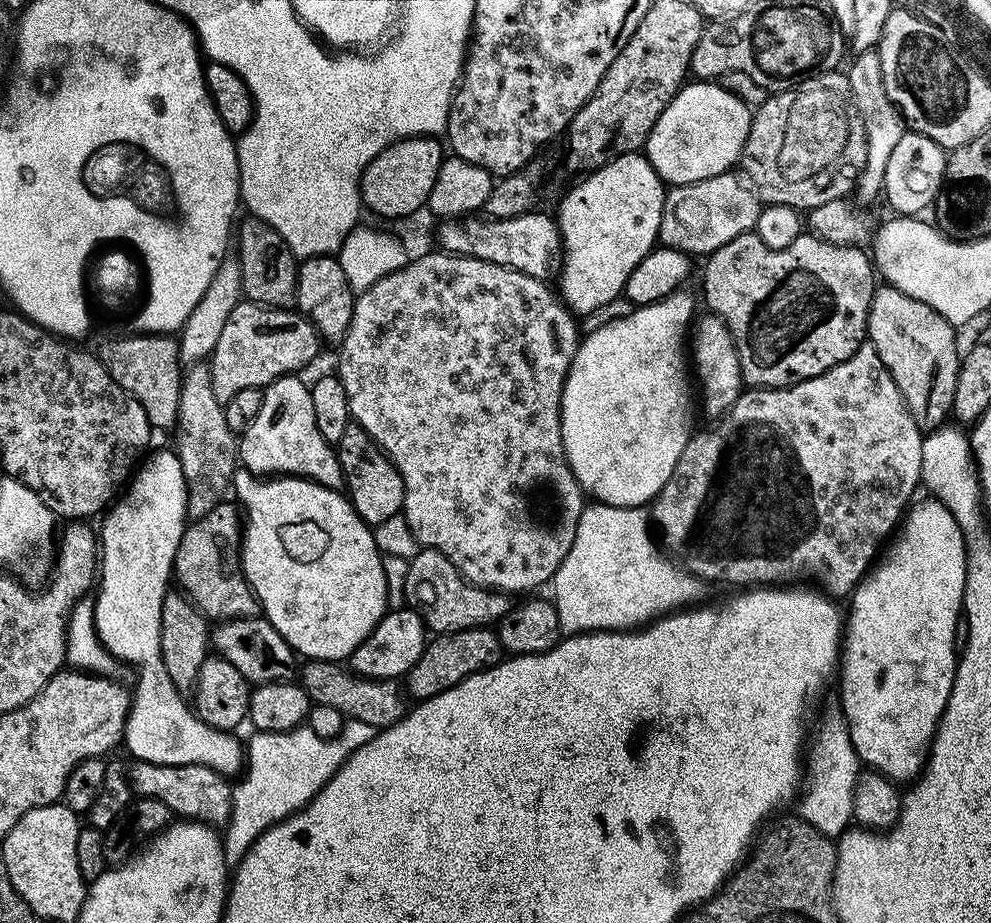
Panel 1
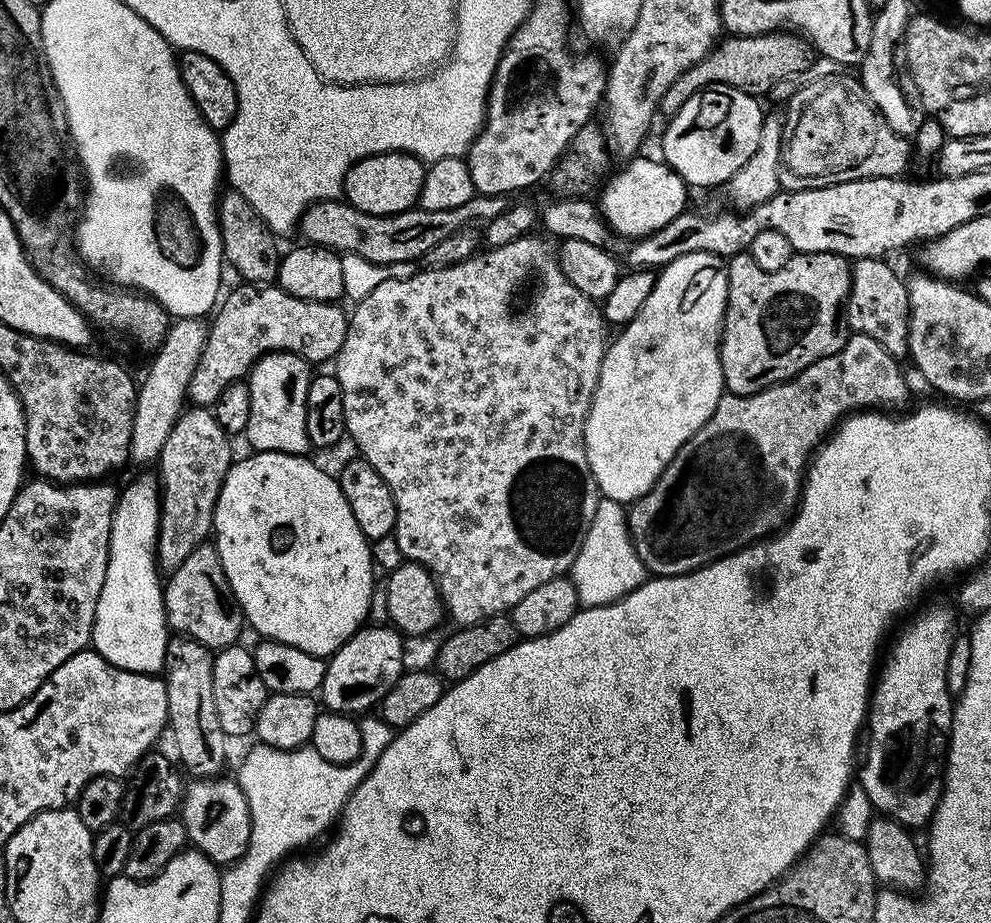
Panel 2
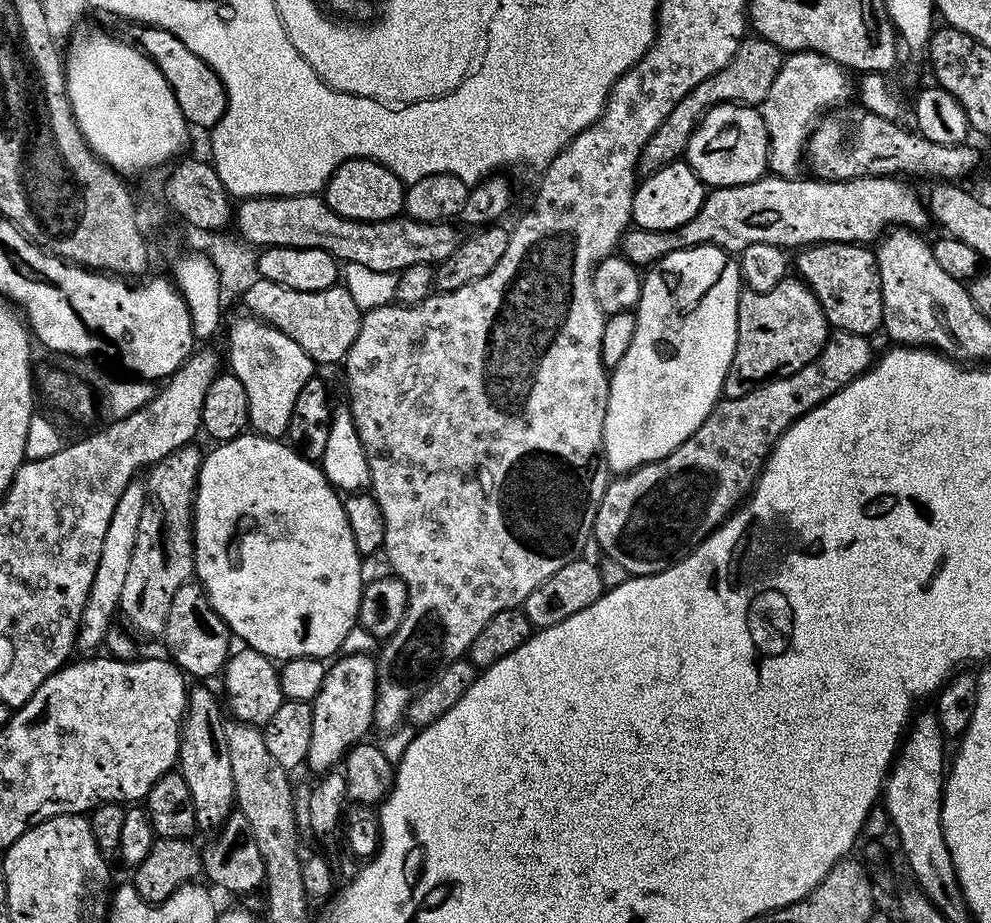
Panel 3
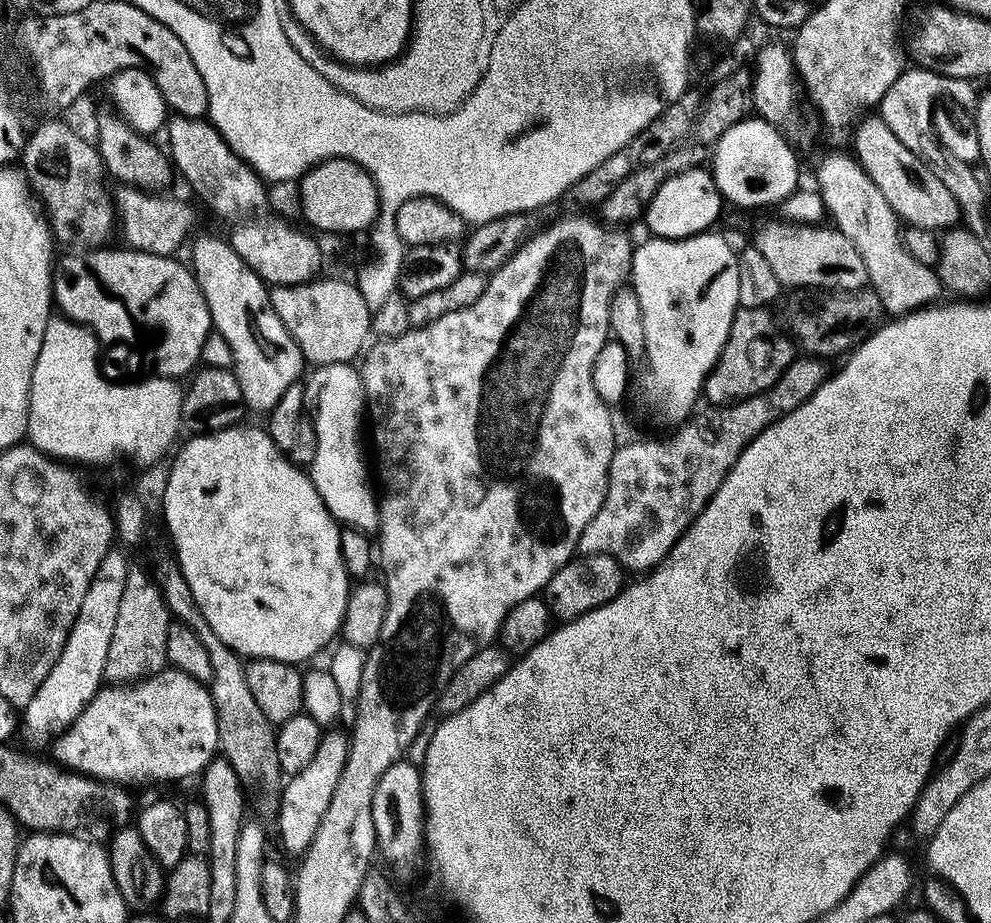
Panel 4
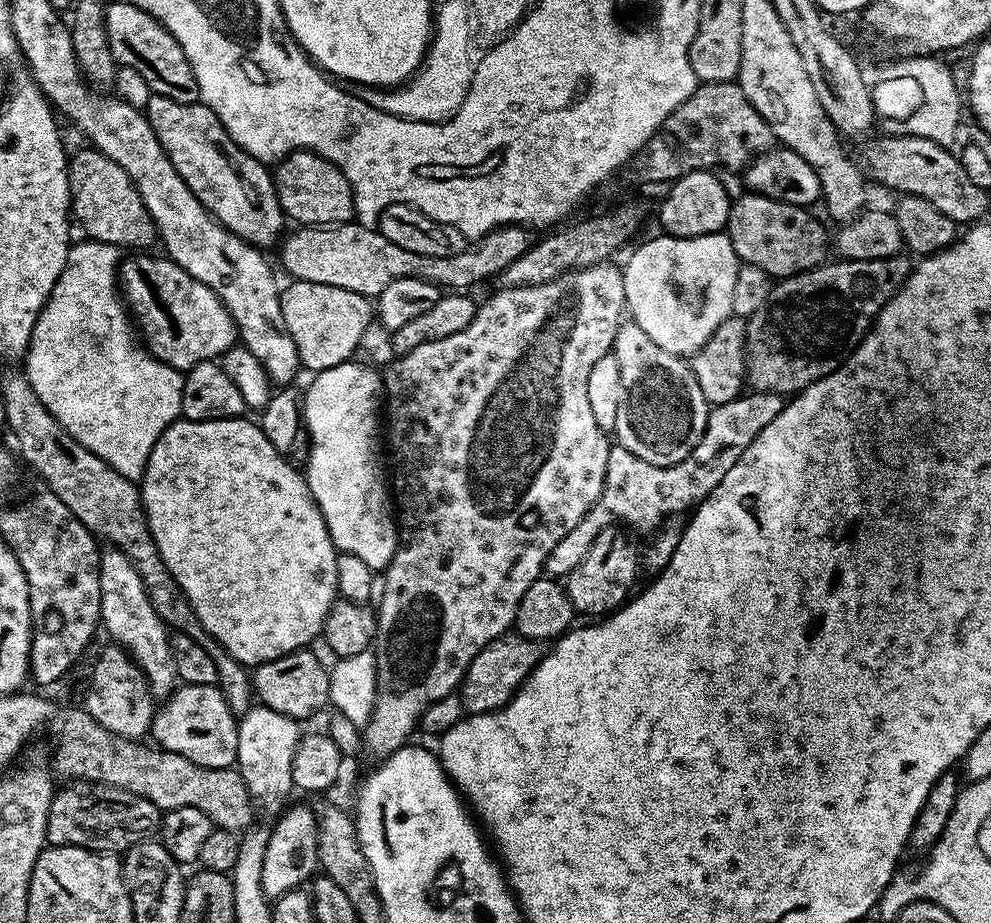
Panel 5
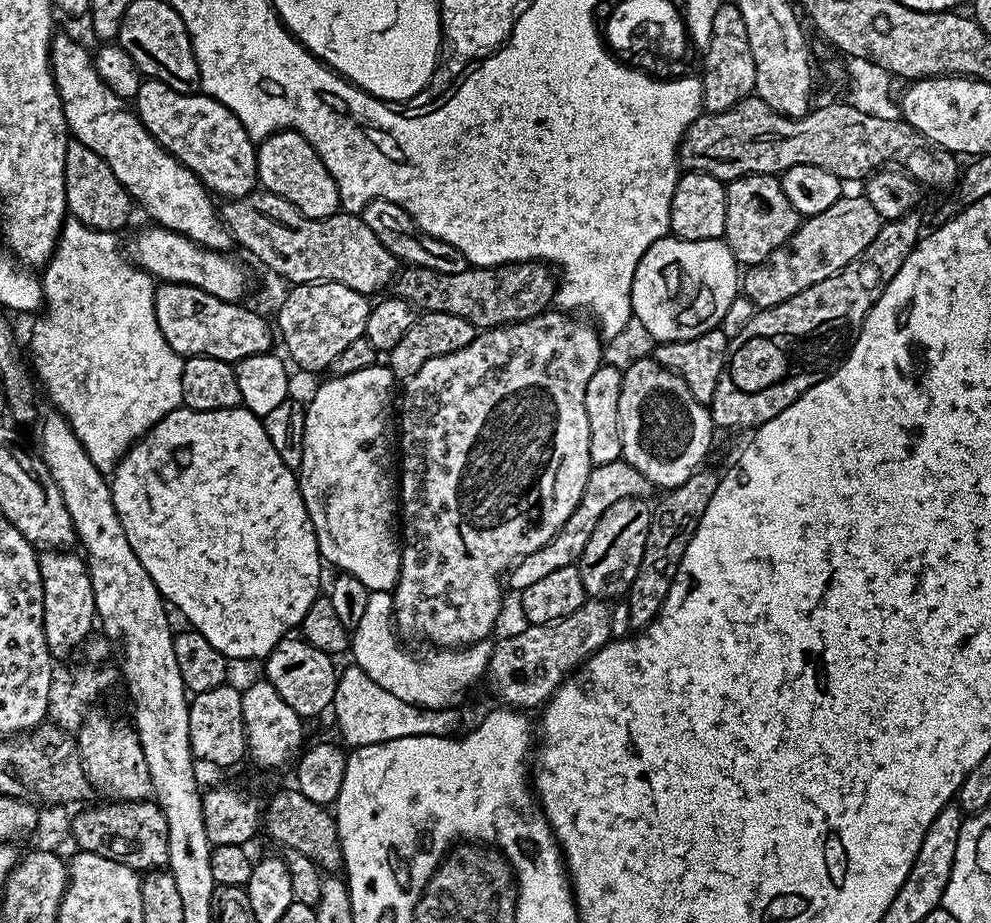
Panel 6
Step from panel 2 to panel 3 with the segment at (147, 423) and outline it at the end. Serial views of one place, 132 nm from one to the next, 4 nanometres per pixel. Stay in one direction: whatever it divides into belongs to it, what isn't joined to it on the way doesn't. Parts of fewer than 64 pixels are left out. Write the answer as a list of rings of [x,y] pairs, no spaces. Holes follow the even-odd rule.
[[[137,478],[130,482],[130,486],[126,486],[122,498],[118,498],[118,506],[114,506],[114,515],[110,518],[106,539],[102,541],[102,558],[98,558],[98,570],[94,570],[94,582],[90,586],[90,594],[86,598],[86,606],[82,610],[80,619],[80,629],[76,635],[76,648],[84,651],[81,653],[95,653],[99,649],[96,647],[99,644],[101,647],[107,641],[109,631],[113,627],[112,615],[117,615],[120,607],[122,586],[126,583],[126,573],[130,570],[134,541],[138,539],[138,522],[142,518],[147,497],[148,489],[145,481]]]

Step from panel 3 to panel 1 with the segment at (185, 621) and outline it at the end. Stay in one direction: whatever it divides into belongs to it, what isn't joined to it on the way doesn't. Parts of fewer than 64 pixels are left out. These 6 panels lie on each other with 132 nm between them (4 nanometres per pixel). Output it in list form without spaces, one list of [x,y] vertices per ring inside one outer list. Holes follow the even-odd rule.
[[[221,502],[202,518],[192,520],[185,527],[178,542],[174,580],[179,591],[191,600],[203,616],[212,622],[233,618],[256,618],[261,615],[258,598],[246,582],[240,569],[242,516],[235,503]]]

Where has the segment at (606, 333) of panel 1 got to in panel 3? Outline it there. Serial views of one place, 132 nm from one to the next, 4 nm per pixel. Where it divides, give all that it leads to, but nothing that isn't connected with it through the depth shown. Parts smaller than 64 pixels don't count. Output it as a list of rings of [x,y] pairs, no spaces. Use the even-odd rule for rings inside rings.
[[[703,244],[686,250],[674,250],[674,254],[666,254],[666,258],[651,265],[643,273],[642,279],[644,285],[640,303],[634,309],[636,313],[634,339],[630,341],[630,350],[626,350],[622,362],[618,362],[618,366],[611,369],[608,381],[608,405],[604,423],[604,459],[608,461],[609,469],[616,474],[633,472],[635,468],[640,468],[643,464],[666,458],[666,454],[670,454],[678,446],[682,446],[682,442],[686,442],[686,438],[690,438],[690,434],[694,434],[694,430],[698,430],[698,426],[702,426],[702,422],[706,422],[708,415],[722,399],[726,374],[730,370],[730,362],[734,358],[736,339],[738,338],[738,302],[742,291],[740,266],[723,248],[715,248],[713,244]]]

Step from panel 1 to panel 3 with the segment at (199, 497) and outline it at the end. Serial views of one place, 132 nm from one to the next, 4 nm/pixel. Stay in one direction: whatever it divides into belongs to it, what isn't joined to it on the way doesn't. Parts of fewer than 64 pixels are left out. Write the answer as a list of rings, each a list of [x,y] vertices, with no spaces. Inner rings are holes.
[[[195,443],[184,444],[147,469],[148,497],[142,510],[142,518],[138,522],[138,539],[134,541],[134,554],[130,557],[130,570],[126,573],[126,583],[122,586],[119,607],[122,616],[124,612],[125,618],[128,619],[127,627],[133,633],[163,637],[174,594],[178,594],[180,587],[193,579],[196,570],[196,544],[192,540],[192,508],[196,505],[196,483],[202,459],[202,452],[196,447]]]

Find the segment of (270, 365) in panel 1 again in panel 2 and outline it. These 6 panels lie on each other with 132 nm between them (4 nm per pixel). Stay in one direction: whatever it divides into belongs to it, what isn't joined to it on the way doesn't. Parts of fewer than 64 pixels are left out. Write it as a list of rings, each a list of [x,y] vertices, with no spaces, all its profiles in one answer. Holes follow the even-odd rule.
[[[247,282],[239,285],[232,293],[225,295],[219,301],[214,315],[210,320],[206,346],[202,356],[198,358],[198,366],[194,366],[194,374],[190,378],[187,399],[196,406],[211,406],[215,404],[218,394],[226,390],[234,382],[244,380],[252,368],[267,352],[292,352],[307,360],[309,365],[317,366],[323,360],[331,361],[342,350],[342,342],[346,342],[348,329],[347,311],[343,312],[339,303],[310,302],[302,298],[294,298],[286,294],[278,286],[261,286]]]

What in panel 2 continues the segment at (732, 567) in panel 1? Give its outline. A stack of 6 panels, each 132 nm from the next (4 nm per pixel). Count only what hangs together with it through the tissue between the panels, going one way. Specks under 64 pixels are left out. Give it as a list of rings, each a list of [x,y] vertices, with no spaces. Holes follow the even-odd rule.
[[[859,334],[849,335],[844,348],[838,350],[838,354],[830,354],[802,370],[792,380],[784,384],[776,384],[773,388],[762,390],[758,394],[749,396],[734,396],[725,394],[721,396],[716,413],[705,422],[700,429],[684,443],[674,454],[672,461],[666,466],[666,470],[654,482],[654,486],[645,496],[639,496],[637,500],[631,501],[627,509],[628,535],[632,537],[632,545],[643,562],[645,569],[653,577],[658,576],[681,576],[687,572],[698,570],[702,566],[712,564],[724,556],[731,556],[749,544],[757,543],[775,533],[777,529],[788,523],[790,517],[795,513],[802,491],[802,481],[806,475],[806,469],[810,463],[810,457],[820,447],[822,441],[839,425],[840,421],[849,414],[859,413],[861,410],[896,410],[899,404],[908,400],[908,384],[904,381],[904,372],[900,369],[901,361],[886,351],[886,349],[874,342],[874,338]]]

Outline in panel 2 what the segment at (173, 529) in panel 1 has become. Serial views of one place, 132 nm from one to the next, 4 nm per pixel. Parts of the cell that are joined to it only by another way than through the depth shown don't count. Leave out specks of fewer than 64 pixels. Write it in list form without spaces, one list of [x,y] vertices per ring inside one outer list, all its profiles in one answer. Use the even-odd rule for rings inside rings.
[[[155,475],[140,476],[118,492],[116,509],[110,526],[110,546],[106,582],[102,582],[102,594],[98,594],[98,610],[94,614],[91,647],[106,662],[131,672],[160,674],[168,653],[170,629],[168,615],[164,613],[164,589],[156,559],[156,535],[160,529],[160,486]]]

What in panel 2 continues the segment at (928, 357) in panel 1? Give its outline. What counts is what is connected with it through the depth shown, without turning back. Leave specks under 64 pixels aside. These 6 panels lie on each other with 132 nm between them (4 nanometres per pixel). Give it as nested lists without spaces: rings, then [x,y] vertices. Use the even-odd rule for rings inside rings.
[[[865,256],[852,264],[852,289],[846,305],[846,323],[859,335],[874,338],[891,356],[904,358],[908,353],[908,315],[910,298],[905,277],[888,265],[889,261]]]

